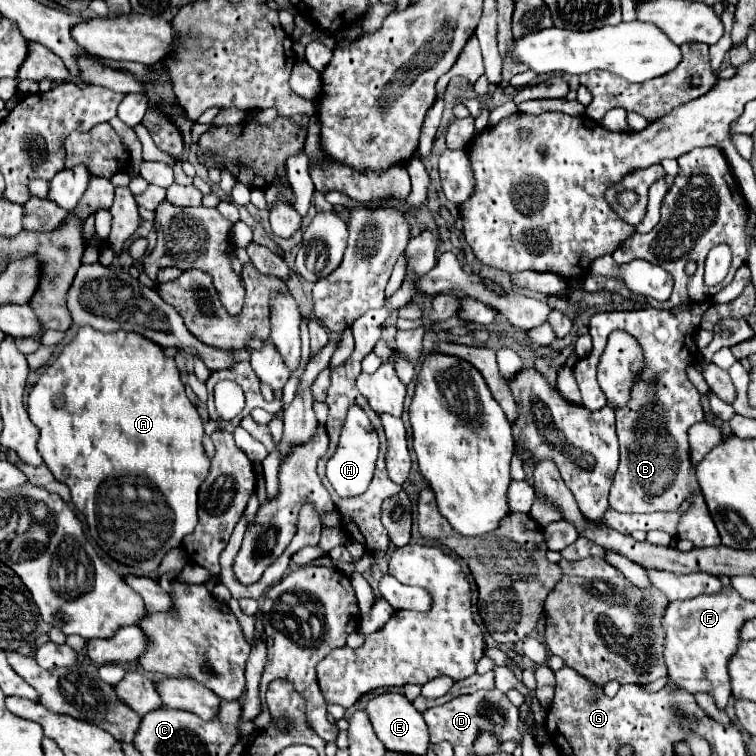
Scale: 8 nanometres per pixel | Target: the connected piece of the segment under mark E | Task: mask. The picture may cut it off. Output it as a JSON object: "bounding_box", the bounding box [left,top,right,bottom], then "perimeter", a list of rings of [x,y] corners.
{"bounding_box":[366,693,430,755],"perimeter":[[[380,693],[374,699],[368,701],[366,705],[366,713],[370,717],[370,723],[374,727],[374,733],[378,735],[378,739],[386,745],[386,749],[390,751],[398,751],[398,753],[414,753],[414,755],[426,755],[430,737],[428,737],[428,727],[422,719],[422,713],[418,713],[414,709],[414,705],[400,693]]]}

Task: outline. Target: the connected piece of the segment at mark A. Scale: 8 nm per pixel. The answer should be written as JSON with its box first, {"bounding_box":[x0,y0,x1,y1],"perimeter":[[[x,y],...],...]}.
{"bounding_box":[28,327,210,575],"perimeter":[[[80,327],[76,337],[64,345],[64,351],[60,357],[40,373],[38,381],[30,387],[28,395],[28,415],[30,421],[38,427],[40,439],[38,439],[38,451],[44,457],[44,463],[52,471],[52,475],[70,487],[72,501],[74,505],[86,515],[88,521],[88,531],[90,537],[116,561],[136,569],[142,575],[150,575],[162,561],[162,557],[172,549],[182,543],[182,537],[192,533],[196,523],[198,523],[198,487],[204,481],[210,461],[204,455],[202,447],[202,437],[204,437],[204,425],[200,421],[200,415],[195,405],[188,401],[184,393],[184,385],[180,381],[178,367],[172,357],[166,357],[164,349],[152,345],[152,341],[144,341],[138,333],[100,333],[98,329],[92,327]]]}

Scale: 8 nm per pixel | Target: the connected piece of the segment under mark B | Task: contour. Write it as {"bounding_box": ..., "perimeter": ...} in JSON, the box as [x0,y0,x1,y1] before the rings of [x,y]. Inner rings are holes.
{"bounding_box":[574,303,720,547],"perimeter":[[[708,303],[692,305],[692,311],[682,311],[678,315],[670,315],[668,311],[660,311],[660,309],[652,309],[652,307],[638,309],[638,311],[596,313],[590,319],[590,335],[592,335],[594,349],[588,357],[578,359],[576,365],[574,365],[574,375],[576,375],[578,387],[582,391],[582,403],[588,409],[600,409],[606,403],[606,399],[604,399],[602,389],[598,387],[598,381],[596,381],[596,367],[598,367],[598,359],[600,359],[600,355],[606,347],[608,335],[614,329],[622,329],[622,331],[634,335],[638,339],[640,347],[646,347],[648,365],[646,365],[640,381],[634,385],[628,405],[622,407],[622,409],[616,409],[616,431],[618,431],[618,441],[620,441],[620,465],[618,465],[618,471],[616,471],[616,477],[614,477],[612,489],[610,489],[610,507],[620,511],[620,513],[676,511],[680,507],[680,503],[694,491],[696,499],[694,499],[690,511],[680,519],[680,539],[688,539],[696,547],[720,545],[720,535],[718,535],[714,521],[708,513],[704,497],[700,497],[700,489],[698,489],[698,483],[696,483],[696,477],[694,477],[694,465],[690,463],[690,447],[688,447],[688,437],[686,437],[686,431],[690,429],[690,425],[704,421],[704,411],[702,411],[702,405],[700,405],[700,393],[692,385],[692,381],[688,379],[686,365],[694,357],[698,357],[694,333],[696,333],[696,327],[700,323],[700,317],[706,309],[708,309]]]}

